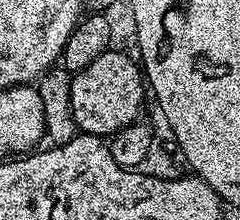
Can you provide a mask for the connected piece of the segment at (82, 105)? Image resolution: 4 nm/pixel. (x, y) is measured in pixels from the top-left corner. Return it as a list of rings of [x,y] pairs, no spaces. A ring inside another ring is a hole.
[[[110,50],[99,54],[91,66],[72,73],[71,112],[80,131],[111,138],[128,124],[138,123],[141,107],[147,100],[147,81],[136,59],[125,52]]]

